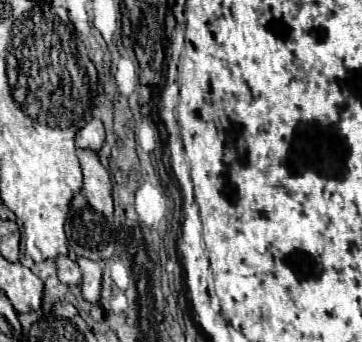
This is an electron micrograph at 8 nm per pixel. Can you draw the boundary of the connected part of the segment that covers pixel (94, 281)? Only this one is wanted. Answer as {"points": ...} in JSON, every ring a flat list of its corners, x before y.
{"points":[[77,257,77,265,81,267,83,281,81,281,81,293,87,301,97,303,99,291,101,291,101,273,103,267,99,261,89,261,87,257]]}

